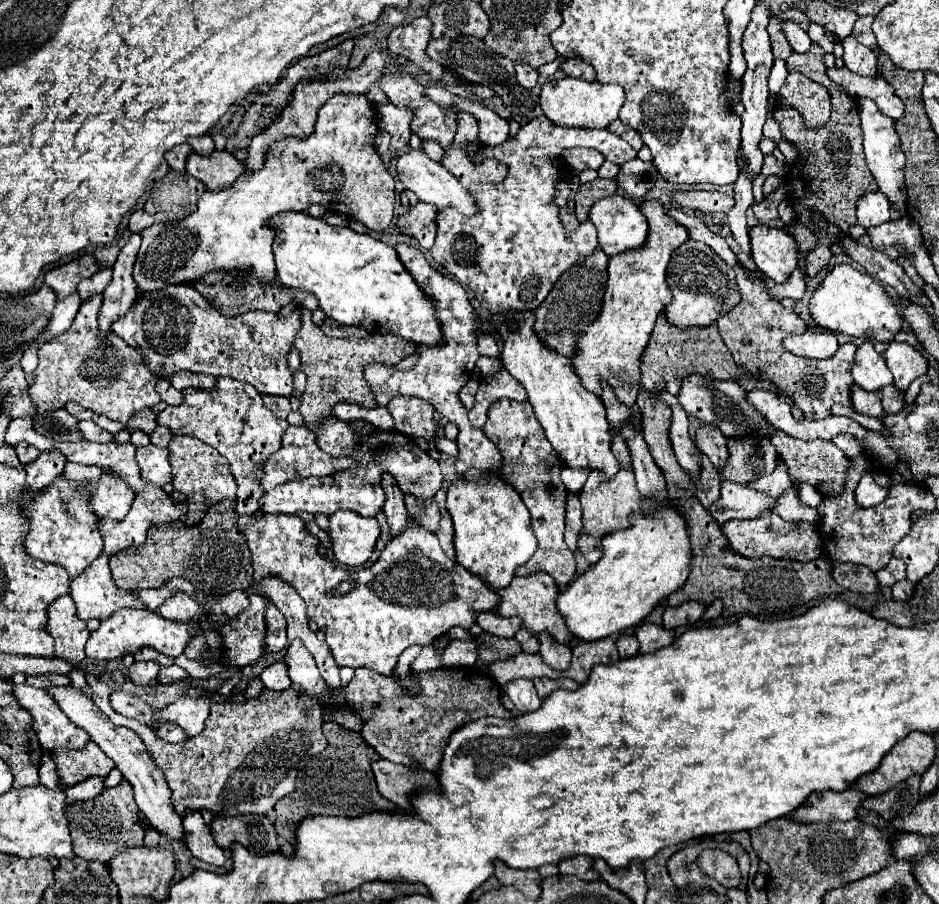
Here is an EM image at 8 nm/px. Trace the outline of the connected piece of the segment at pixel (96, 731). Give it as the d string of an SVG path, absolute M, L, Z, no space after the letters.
M49 688L47 690L55 700L57 704L67 712L69 720L73 724L77 724L79 728L83 728L95 742L97 746L101 746L107 756L115 762L115 766L121 770L121 774L125 776L125 780L131 782L133 790L135 790L135 802L139 806L139 810L145 814L145 818L149 820L149 824L153 828L157 828L159 832L163 834L169 834L177 840L181 840L181 816L177 816L173 812L173 804L171 804L171 792L169 792L169 786L165 784L165 778L163 778L163 772L157 768L151 752L147 750L147 746L143 744L143 740L129 728L121 728L121 726L115 726L95 704L91 698L83 696L77 688Z

